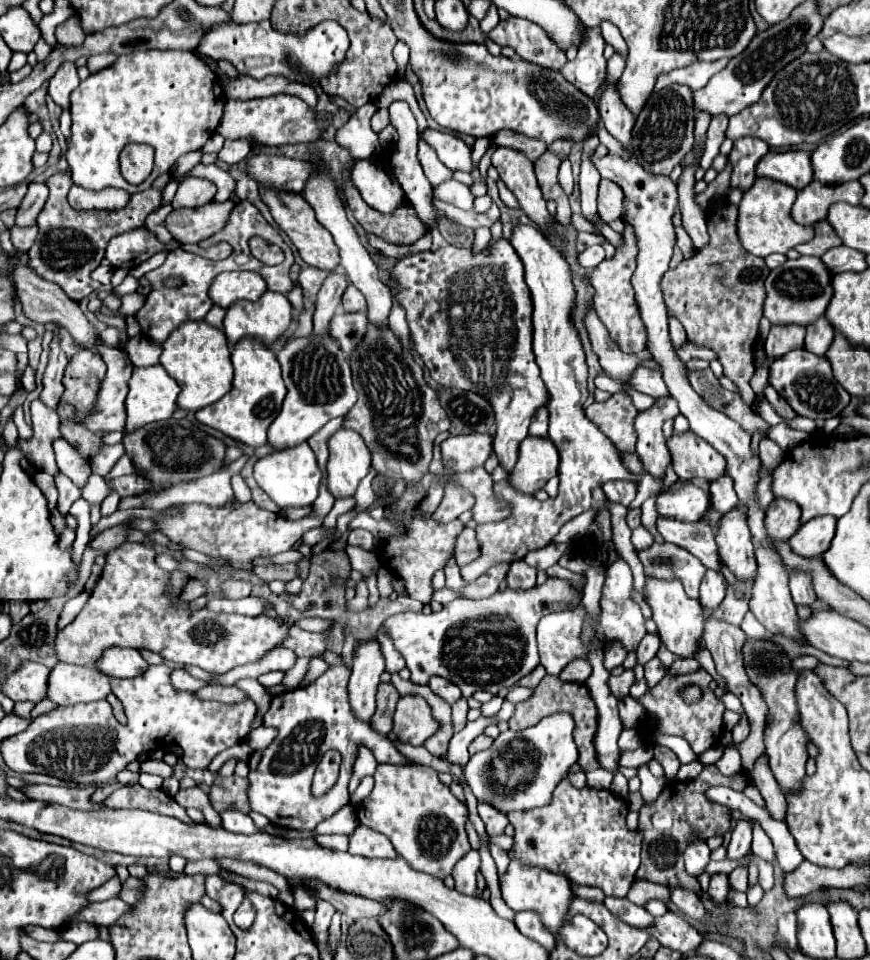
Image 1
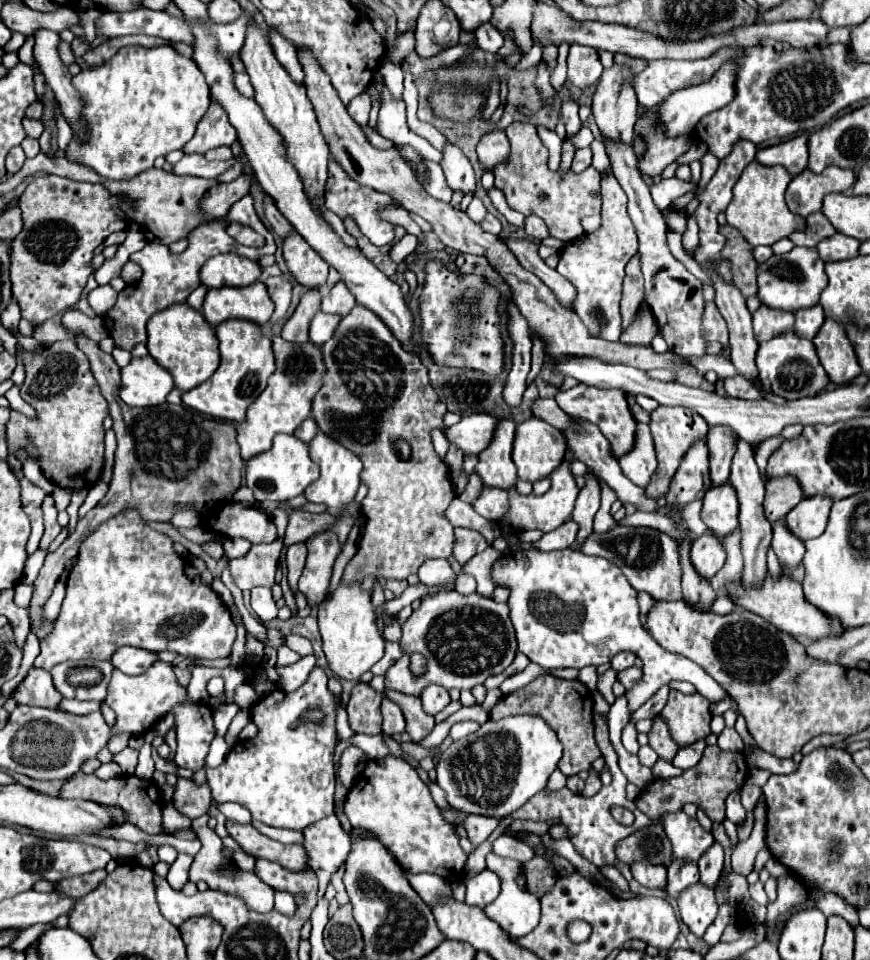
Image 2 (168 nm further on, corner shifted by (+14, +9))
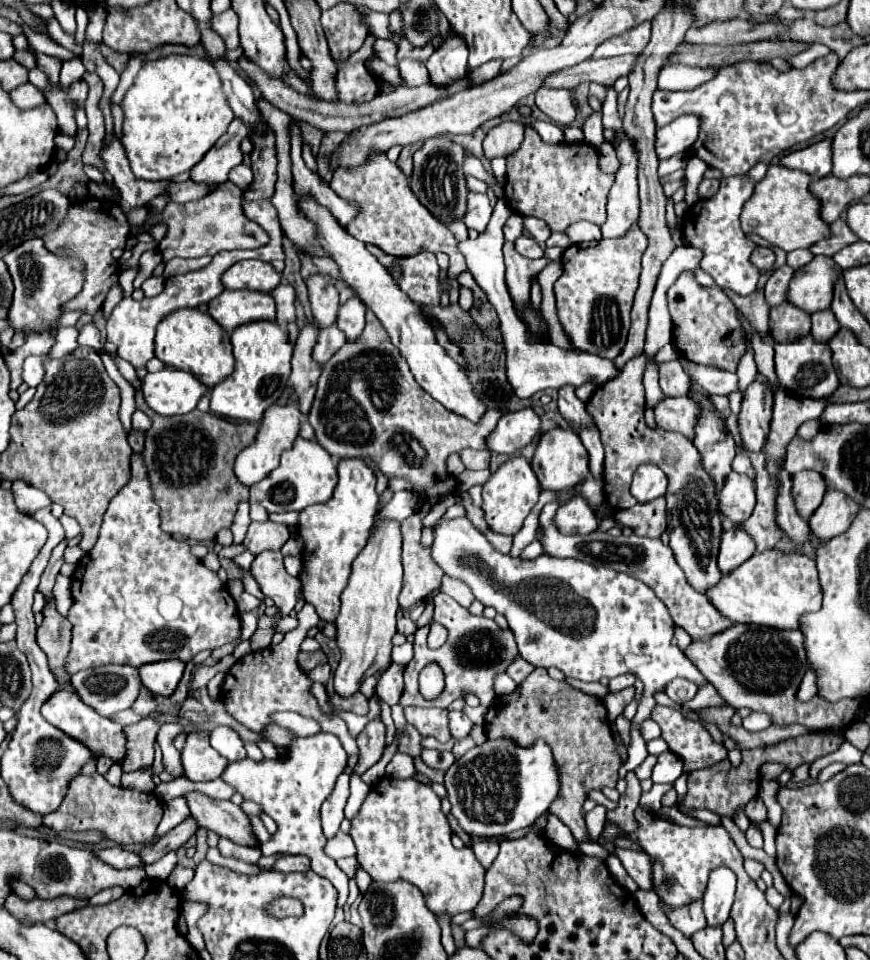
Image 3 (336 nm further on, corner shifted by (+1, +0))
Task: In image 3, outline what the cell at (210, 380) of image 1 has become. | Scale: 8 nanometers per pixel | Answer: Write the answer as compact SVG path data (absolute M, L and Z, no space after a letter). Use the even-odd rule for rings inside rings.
M199 309L175 311L159 323L155 335L155 357L167 367L193 373L207 389L213 389L233 373L233 351L225 331L211 315L201 313Z

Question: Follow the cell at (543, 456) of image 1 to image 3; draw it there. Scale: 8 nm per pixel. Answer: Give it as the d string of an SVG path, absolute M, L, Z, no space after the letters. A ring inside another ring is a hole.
M557 427L557 429L545 431L539 437L531 467L533 467L533 471L541 483L541 489L563 491L563 489L571 489L575 485L579 485L587 477L587 473L589 473L587 461L589 461L587 451L585 451L581 439L577 437L577 433L573 429L559 429Z

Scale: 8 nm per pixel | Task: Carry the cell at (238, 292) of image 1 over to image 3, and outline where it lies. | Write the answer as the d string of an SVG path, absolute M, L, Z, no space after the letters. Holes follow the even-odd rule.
M239 261L231 265L221 281L225 289L249 289L249 291L261 291L269 293L279 285L279 273L273 269L271 263L265 261Z

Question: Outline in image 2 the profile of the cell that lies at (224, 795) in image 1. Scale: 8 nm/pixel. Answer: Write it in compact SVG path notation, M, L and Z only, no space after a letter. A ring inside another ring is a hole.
M178 778L176 792L174 792L174 808L184 814L186 818L194 820L210 810L212 794L208 790L208 784L196 786L188 778Z

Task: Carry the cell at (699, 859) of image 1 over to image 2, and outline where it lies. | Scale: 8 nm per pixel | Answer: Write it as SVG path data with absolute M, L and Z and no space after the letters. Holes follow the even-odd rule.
M676 864L668 866L668 884L664 886L664 892L672 898L678 898L688 886L698 882L698 866L696 864Z

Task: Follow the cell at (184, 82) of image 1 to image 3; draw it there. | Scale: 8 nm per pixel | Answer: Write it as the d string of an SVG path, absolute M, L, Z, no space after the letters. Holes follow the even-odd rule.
M167 55L153 61L143 61L141 71L137 73L133 85L119 105L125 115L121 143L125 147L135 177L143 181L159 181L189 171L195 163L203 159L203 155L225 133L235 117L223 97L221 81L215 69L203 57L195 55Z

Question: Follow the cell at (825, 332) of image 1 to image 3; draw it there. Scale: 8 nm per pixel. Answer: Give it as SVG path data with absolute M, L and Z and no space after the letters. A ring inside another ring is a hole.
M825 309L825 311L817 311L811 315L811 321L813 321L813 327L811 327L811 335L815 341L829 341L837 331L839 331L839 323L837 319L833 317L833 311L831 309Z

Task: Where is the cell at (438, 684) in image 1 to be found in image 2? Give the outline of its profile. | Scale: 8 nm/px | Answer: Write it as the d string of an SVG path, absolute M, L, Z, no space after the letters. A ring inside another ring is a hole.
M428 686L428 688L422 692L420 700L422 700L422 704L424 704L426 714L430 714L430 716L436 716L438 712L442 712L442 710L450 704L448 690L446 690L446 688L440 688L440 686Z

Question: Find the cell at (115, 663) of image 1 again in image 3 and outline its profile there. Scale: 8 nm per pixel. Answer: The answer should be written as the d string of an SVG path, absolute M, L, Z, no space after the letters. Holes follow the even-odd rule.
M157 661L139 667L141 683L155 695L171 695L183 675L183 661Z

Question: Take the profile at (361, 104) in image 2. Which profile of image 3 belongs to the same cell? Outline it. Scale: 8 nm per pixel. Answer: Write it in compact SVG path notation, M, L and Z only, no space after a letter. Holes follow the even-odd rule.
M385 153L381 157L373 157L369 165L361 165L361 169L335 169L329 187L345 201L353 201L361 205L361 213L353 221L349 221L349 233L363 241L373 243L389 255L395 257L411 257L417 255L421 249L437 253L443 251L449 255L449 275L457 277L461 271L467 269L465 257L457 249L457 241L453 233L447 229L445 223L437 221L413 195L409 189L409 179L403 171L387 159Z

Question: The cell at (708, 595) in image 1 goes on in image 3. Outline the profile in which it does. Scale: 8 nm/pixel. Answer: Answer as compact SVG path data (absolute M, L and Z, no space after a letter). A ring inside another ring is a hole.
M727 531L721 537L721 547L719 547L719 555L717 555L717 565L721 569L721 573L731 573L731 569L743 565L743 561L747 561L747 557L751 557L755 551L755 543L753 539L741 531Z

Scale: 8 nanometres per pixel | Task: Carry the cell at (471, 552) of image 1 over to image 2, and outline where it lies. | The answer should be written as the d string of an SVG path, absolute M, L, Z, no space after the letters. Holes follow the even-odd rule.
M456 528L456 542L454 542L454 558L464 566L472 556L480 554L488 542L482 534L476 530L466 530L466 528Z

